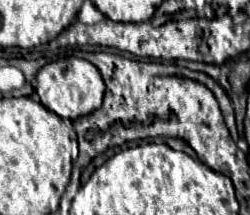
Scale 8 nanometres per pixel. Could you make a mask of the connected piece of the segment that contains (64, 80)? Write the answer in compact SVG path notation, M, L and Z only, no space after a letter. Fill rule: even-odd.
M66 57L44 65L36 75L36 93L40 103L60 117L76 119L96 111L104 99L104 81L100 71L86 59Z

